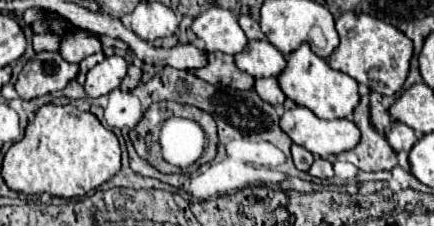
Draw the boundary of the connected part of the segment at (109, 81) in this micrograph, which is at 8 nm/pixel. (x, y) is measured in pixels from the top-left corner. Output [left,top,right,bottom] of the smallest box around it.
[84,56,126,98]

